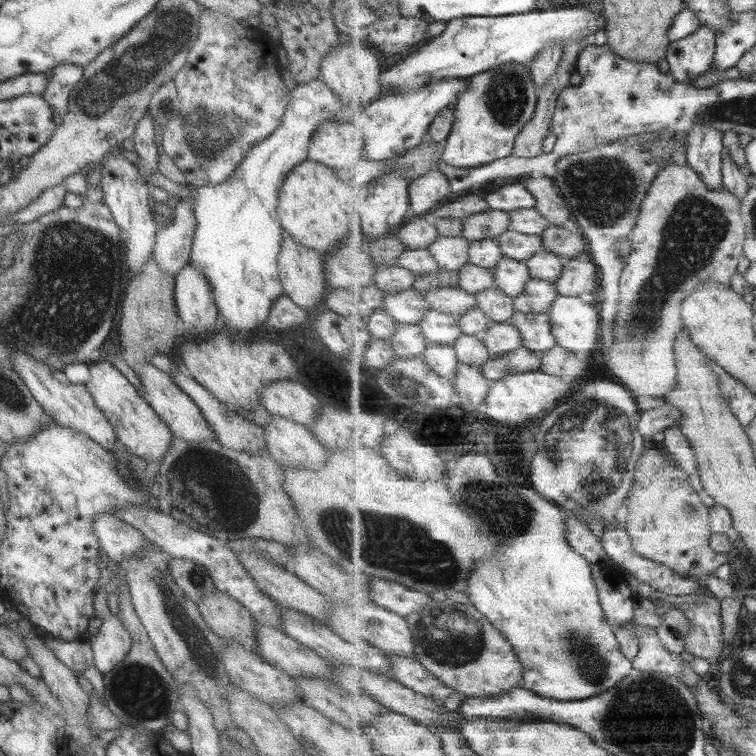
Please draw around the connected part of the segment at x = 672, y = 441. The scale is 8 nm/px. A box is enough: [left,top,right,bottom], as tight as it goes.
[664,425,705,494]

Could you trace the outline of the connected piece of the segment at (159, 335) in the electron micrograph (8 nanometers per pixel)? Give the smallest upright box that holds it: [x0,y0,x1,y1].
[120,261,184,370]

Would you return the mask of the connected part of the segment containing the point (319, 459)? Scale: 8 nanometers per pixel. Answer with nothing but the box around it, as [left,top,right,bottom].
[265,414,329,470]

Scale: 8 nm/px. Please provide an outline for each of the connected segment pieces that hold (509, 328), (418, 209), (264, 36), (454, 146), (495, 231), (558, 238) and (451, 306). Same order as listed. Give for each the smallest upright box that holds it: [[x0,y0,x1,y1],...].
[[483,322,525,357],[410,168,453,217],[160,8,291,187],[444,62,539,168],[463,209,513,241],[543,225,589,260],[426,287,479,318]]

